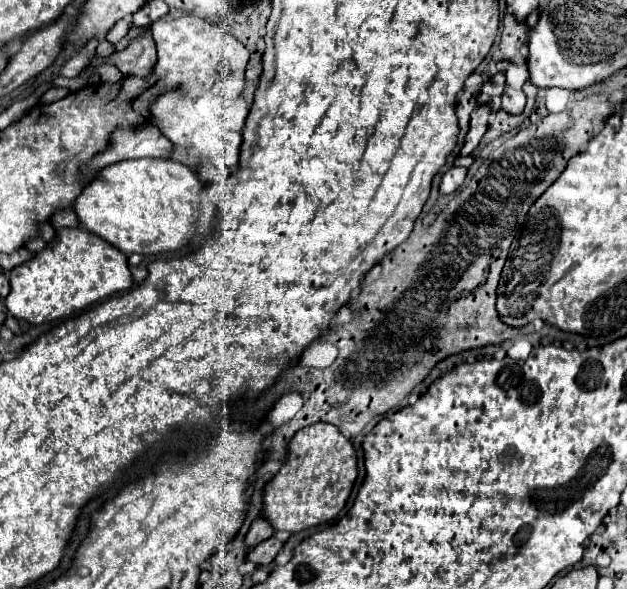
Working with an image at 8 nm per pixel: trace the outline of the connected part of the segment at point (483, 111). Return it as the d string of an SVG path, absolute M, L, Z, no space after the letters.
M479 105L473 113L471 113L471 129L465 137L465 145L461 147L461 155L471 155L473 149L481 143L483 135L487 133L487 121L491 115L491 105Z

